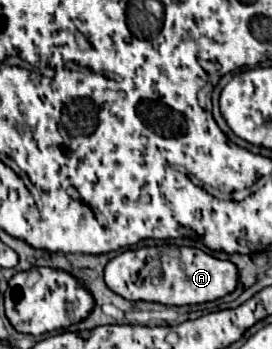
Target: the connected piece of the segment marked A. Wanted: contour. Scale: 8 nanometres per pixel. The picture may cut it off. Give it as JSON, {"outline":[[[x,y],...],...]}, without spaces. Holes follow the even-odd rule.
{"outline":[[[136,248],[112,258],[104,268],[106,286],[126,300],[160,304],[202,304],[226,296],[236,288],[238,270],[230,260],[218,260],[198,248],[180,248],[180,256],[164,254],[164,248]],[[156,260],[156,262],[154,262]],[[154,262],[154,264],[152,264]]]}

